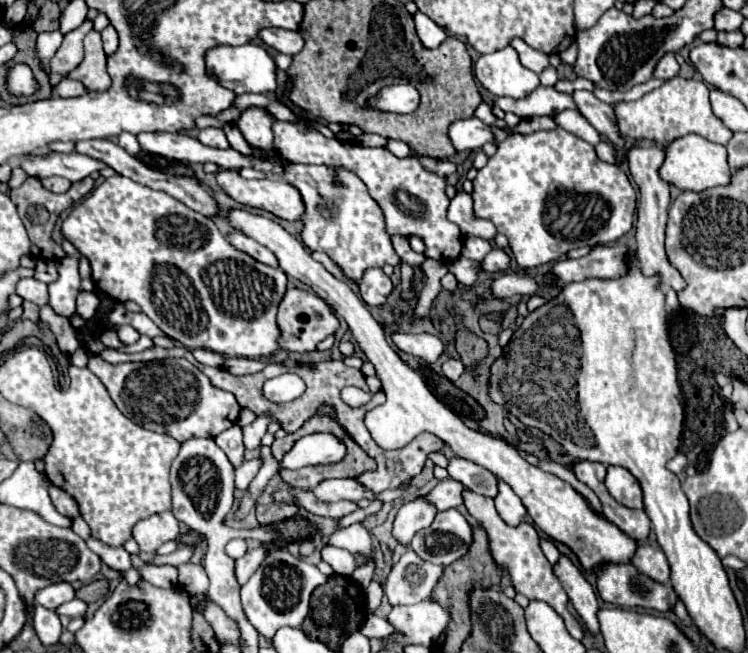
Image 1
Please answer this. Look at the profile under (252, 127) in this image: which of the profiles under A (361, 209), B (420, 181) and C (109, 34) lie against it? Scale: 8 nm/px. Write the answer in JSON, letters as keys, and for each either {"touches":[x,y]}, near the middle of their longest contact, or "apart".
{"A":{"touches":[262,148]},"B":{"touches":[272,135]},"C":"apart"}

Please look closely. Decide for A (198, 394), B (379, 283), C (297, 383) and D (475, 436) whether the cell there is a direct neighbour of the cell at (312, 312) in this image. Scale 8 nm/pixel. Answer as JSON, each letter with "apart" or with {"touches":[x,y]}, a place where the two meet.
{"A":"apart","B":"apart","C":"apart","D":{"touches":[320,297]}}

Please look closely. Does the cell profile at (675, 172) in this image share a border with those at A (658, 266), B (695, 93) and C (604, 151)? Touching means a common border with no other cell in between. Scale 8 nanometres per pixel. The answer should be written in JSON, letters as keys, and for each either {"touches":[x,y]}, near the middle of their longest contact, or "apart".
{"A":{"touches":[661,165]},"B":{"touches":[699,135]},"C":"apart"}

